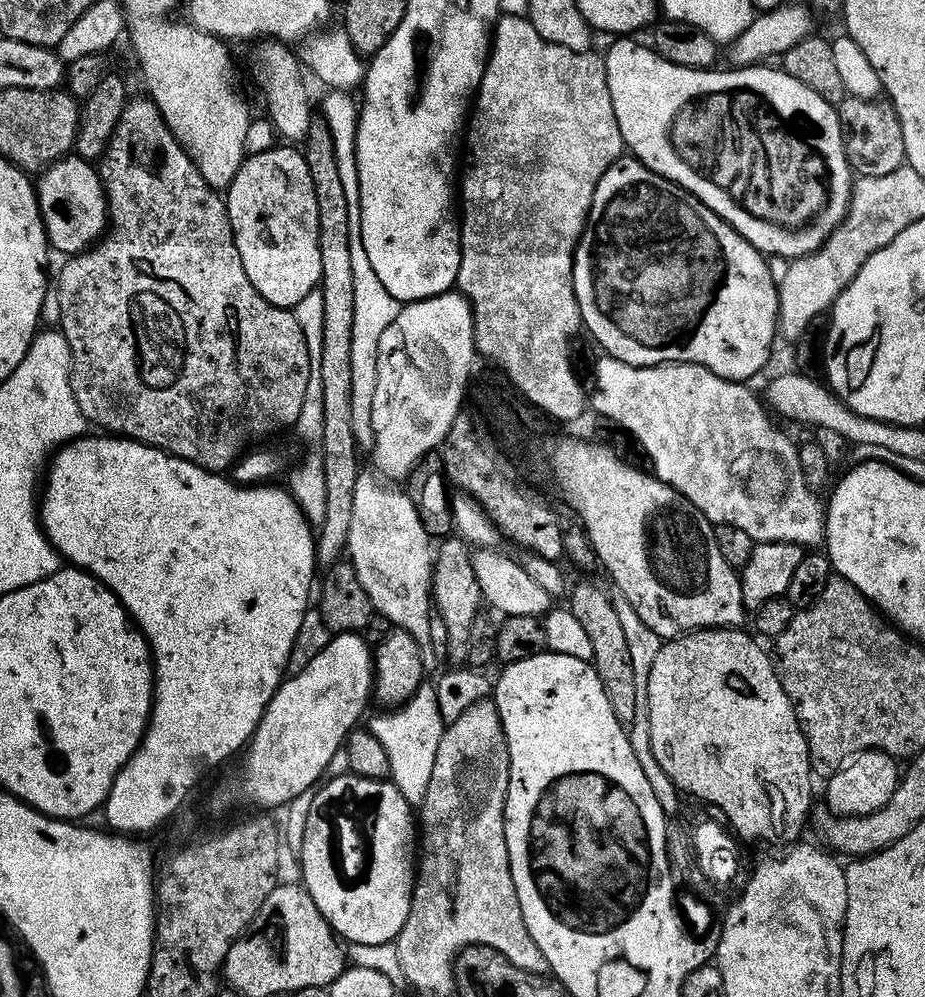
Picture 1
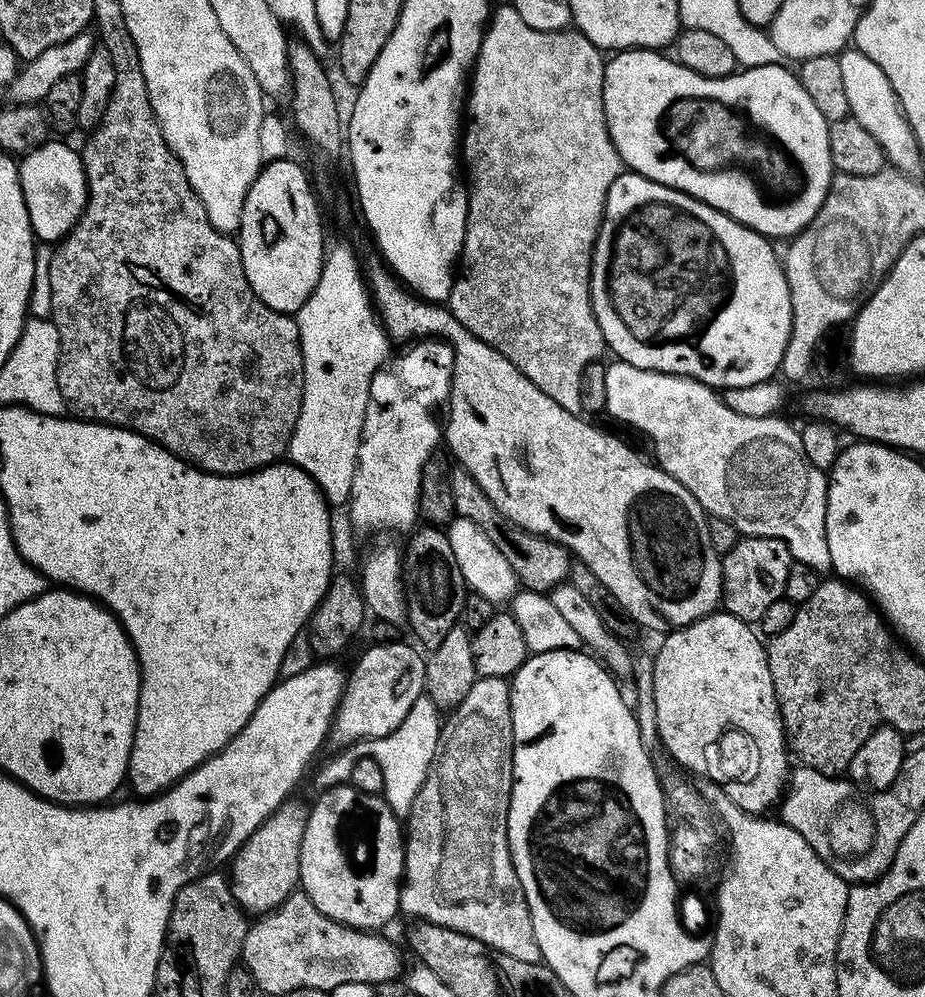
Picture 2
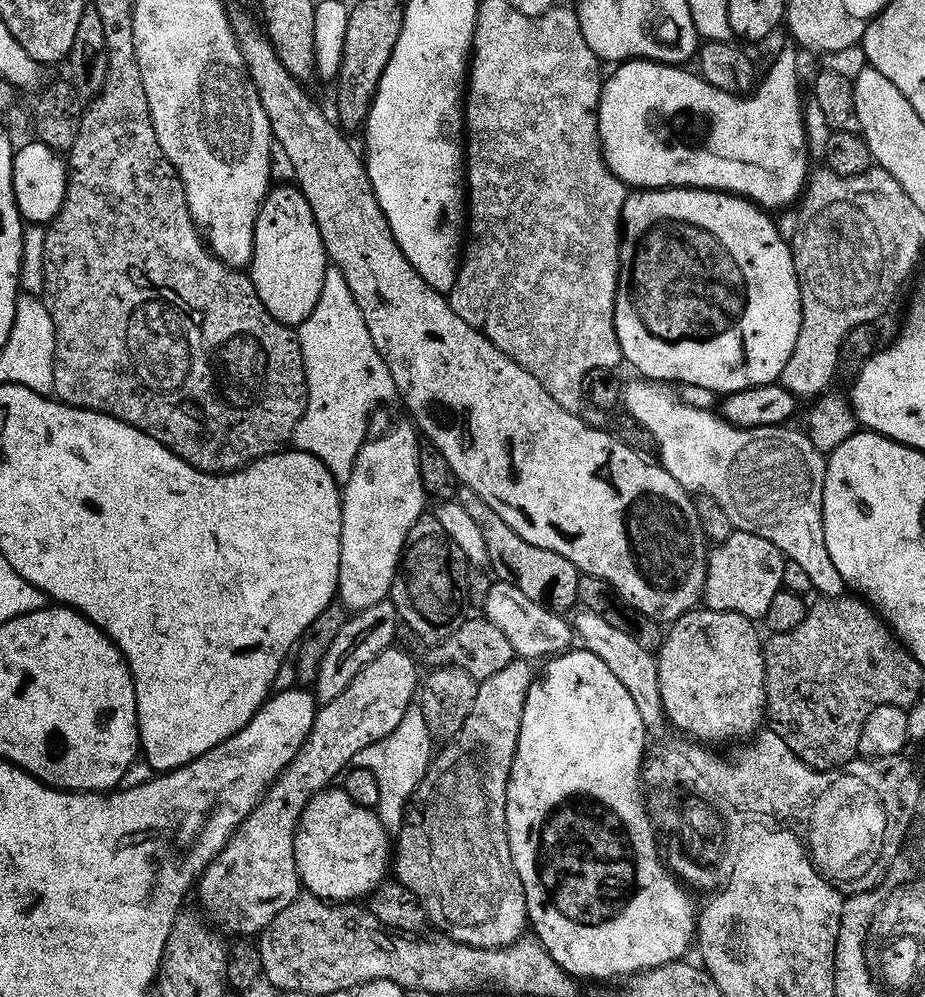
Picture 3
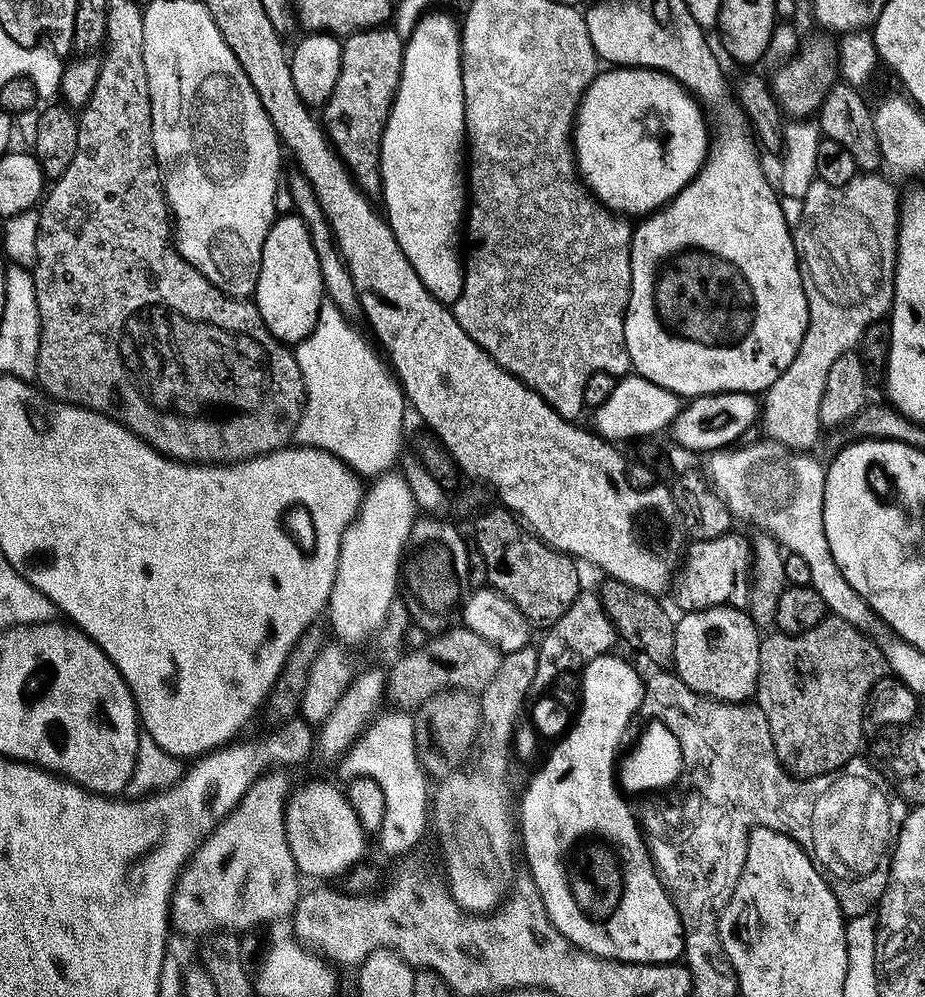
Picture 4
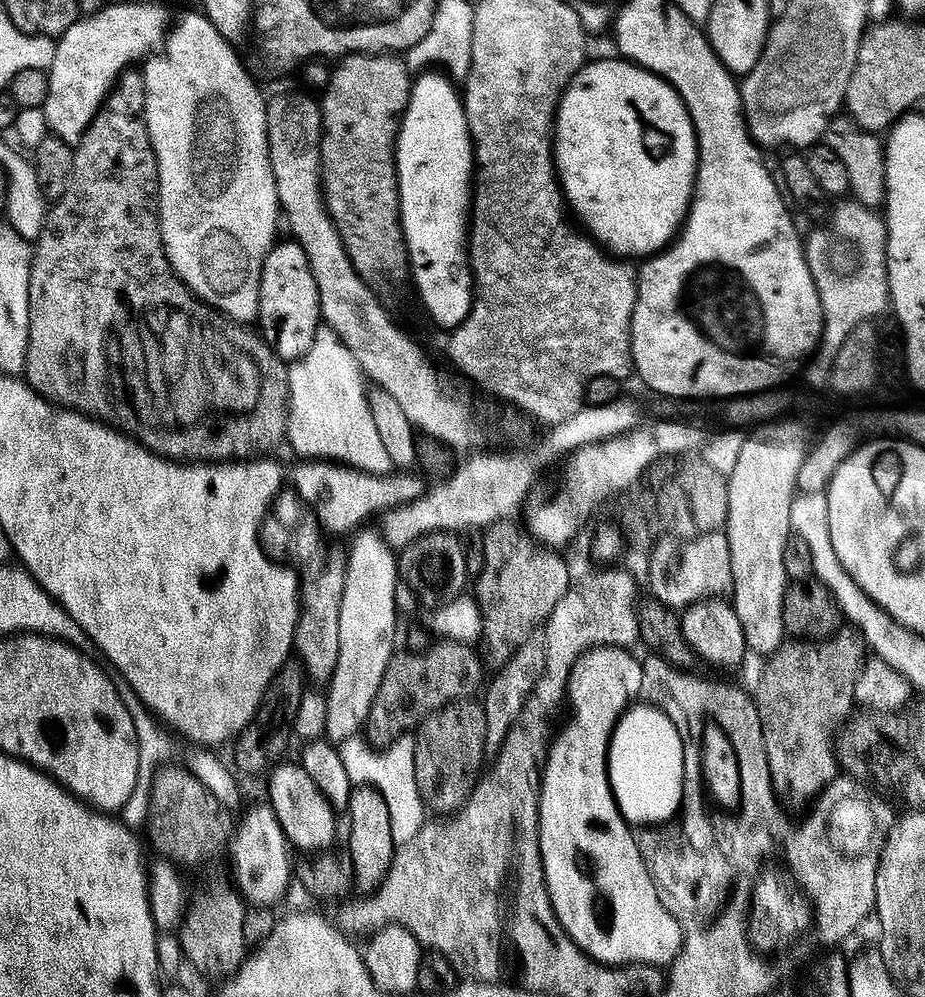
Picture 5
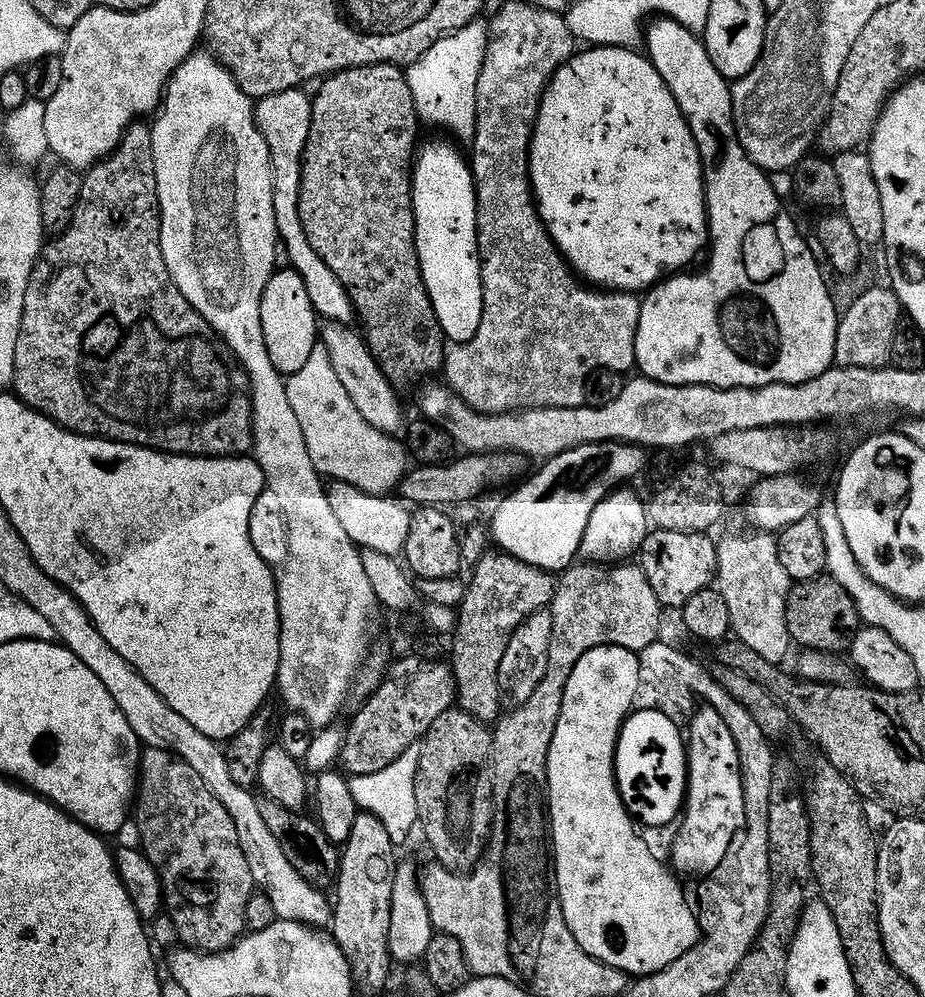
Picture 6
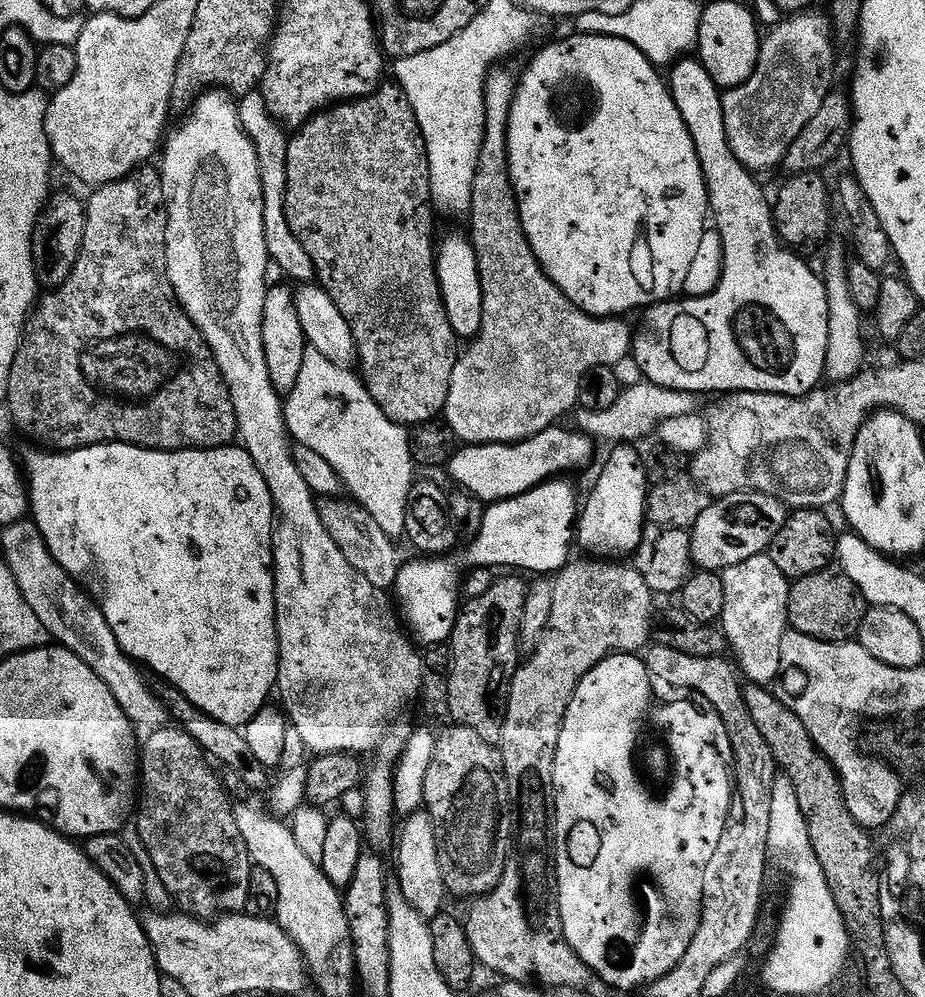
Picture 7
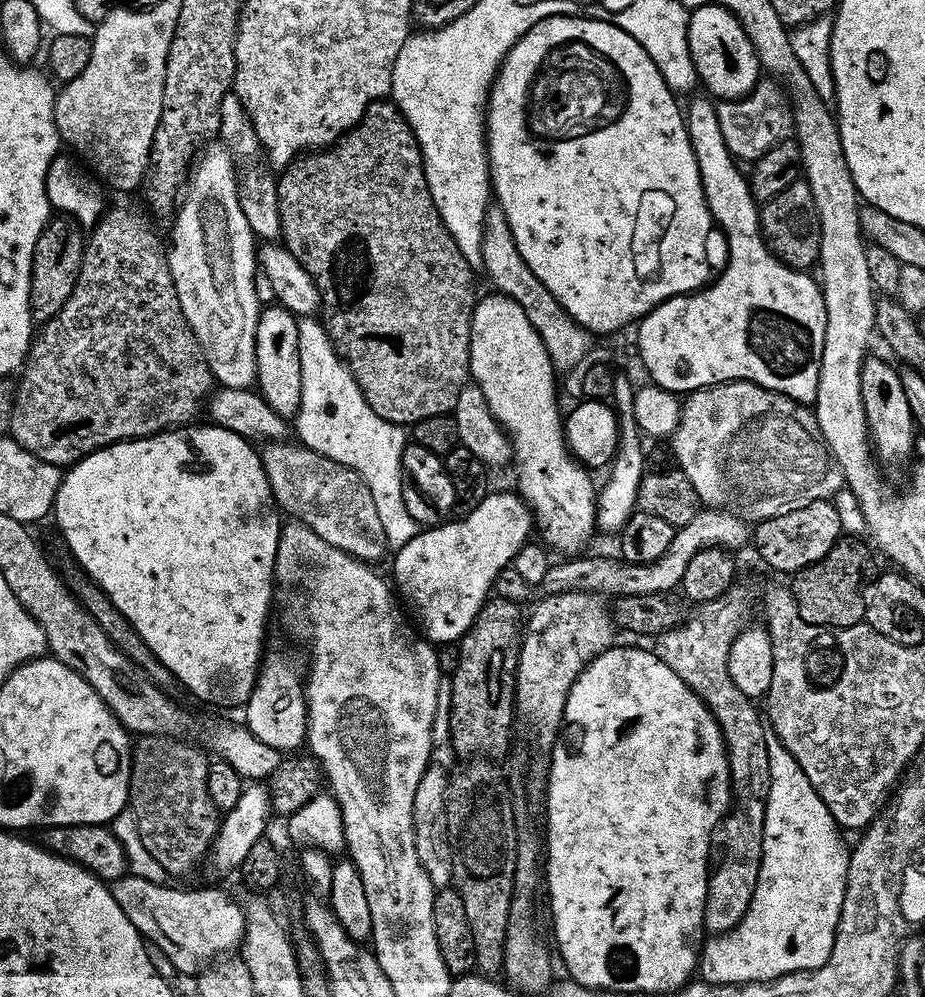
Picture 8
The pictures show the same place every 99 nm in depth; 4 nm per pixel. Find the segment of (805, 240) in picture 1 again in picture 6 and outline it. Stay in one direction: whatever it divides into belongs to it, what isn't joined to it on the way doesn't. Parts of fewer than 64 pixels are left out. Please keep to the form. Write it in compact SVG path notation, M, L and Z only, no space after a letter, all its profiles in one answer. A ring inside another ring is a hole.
M588 46L580 51L572 55L565 64L559 64L544 86L536 111L536 123L532 125L532 141L528 147L528 181L532 183L532 195L544 229L556 243L557 250L568 261L573 273L601 290L639 293L651 288L661 278L679 273L680 264L686 263L688 256L695 254L696 248L705 247L708 217L704 206L704 172L700 169L698 146L690 134L690 126L685 122L674 94L670 94L666 82L662 82L658 70L647 55L640 53L639 56L639 51L630 48L599 46Z

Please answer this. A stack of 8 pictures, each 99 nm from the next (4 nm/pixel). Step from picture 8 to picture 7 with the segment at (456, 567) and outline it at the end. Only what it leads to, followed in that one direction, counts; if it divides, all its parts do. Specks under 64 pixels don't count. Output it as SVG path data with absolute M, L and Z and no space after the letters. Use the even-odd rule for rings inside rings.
M549 478L540 484L504 500L491 501L484 509L481 528L467 541L464 560L468 566L509 564L509 569L525 568L531 574L555 574L569 563L568 543L574 540L574 525L578 519L578 500L572 484L566 478ZM444 554L414 558L399 565L392 585L400 604L399 608L397 602L399 613L415 643L424 643L424 646L443 644L451 637L452 628L456 624L458 601L462 596L461 573L456 573L455 562L447 560L449 557Z

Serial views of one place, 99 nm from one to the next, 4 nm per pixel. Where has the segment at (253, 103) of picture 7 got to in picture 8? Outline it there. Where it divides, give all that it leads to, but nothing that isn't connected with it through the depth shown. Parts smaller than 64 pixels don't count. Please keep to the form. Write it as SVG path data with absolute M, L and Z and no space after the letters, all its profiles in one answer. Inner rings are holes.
M235 91L228 92L226 98L222 98L219 139L227 148L228 153L232 156L232 162L236 166L242 214L246 214L246 222L250 222L250 230L261 241L279 241L281 239L280 211L278 210L278 190L276 189L278 176L268 162L262 142L258 142L258 134L254 130L254 122L250 122L250 114L246 114Z

